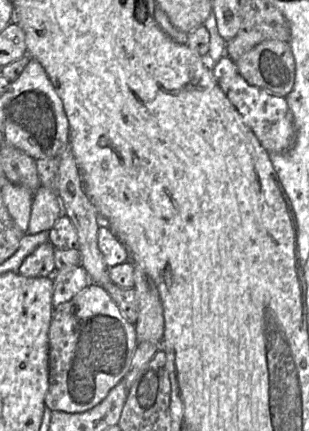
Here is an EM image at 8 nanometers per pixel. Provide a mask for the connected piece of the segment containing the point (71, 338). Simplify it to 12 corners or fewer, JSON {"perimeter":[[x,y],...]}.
{"perimeter":[[101,285],[53,309],[46,407],[81,413],[127,374],[135,324]]}

